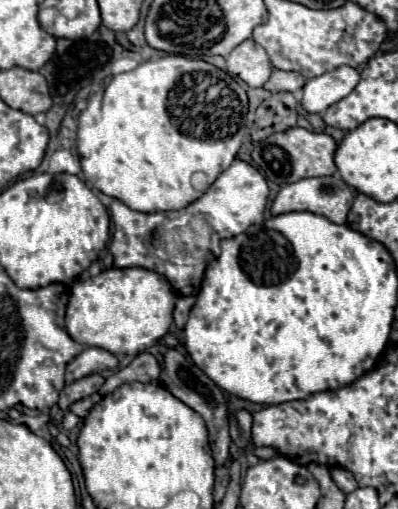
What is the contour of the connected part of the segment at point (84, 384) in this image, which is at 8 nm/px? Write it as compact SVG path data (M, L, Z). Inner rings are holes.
M88 375L84 379L78 379L74 383L68 383L62 393L60 393L60 409L68 409L74 401L80 401L84 397L90 397L92 393L98 393L98 389L104 385L104 377L102 375Z

